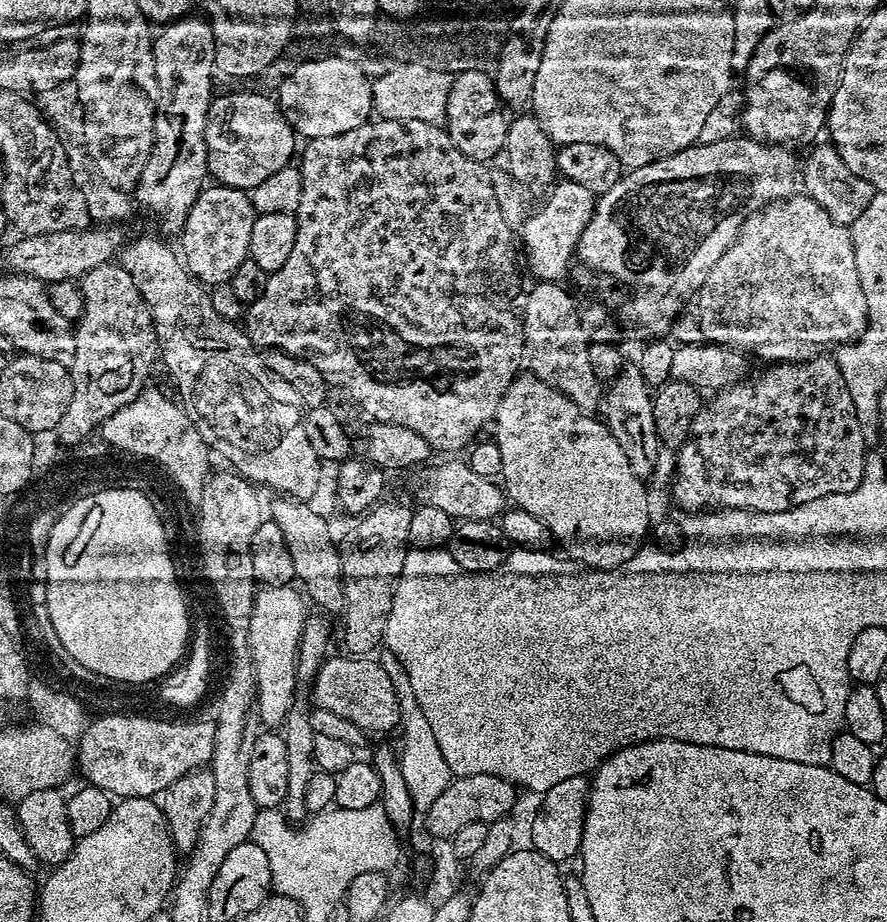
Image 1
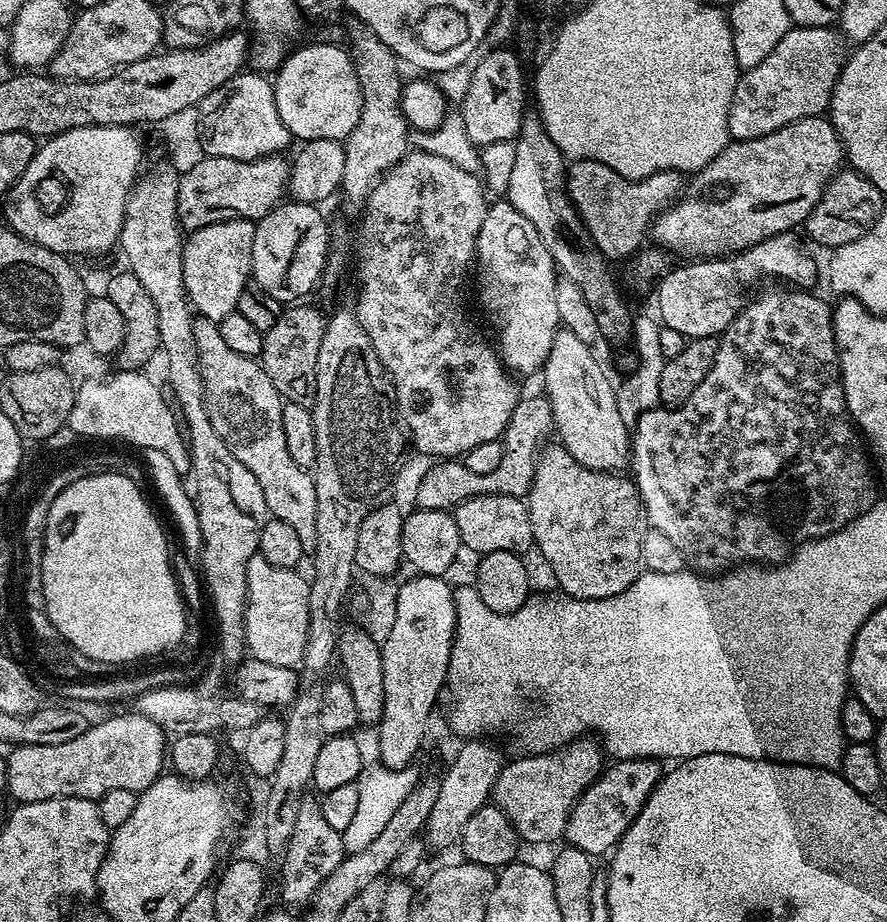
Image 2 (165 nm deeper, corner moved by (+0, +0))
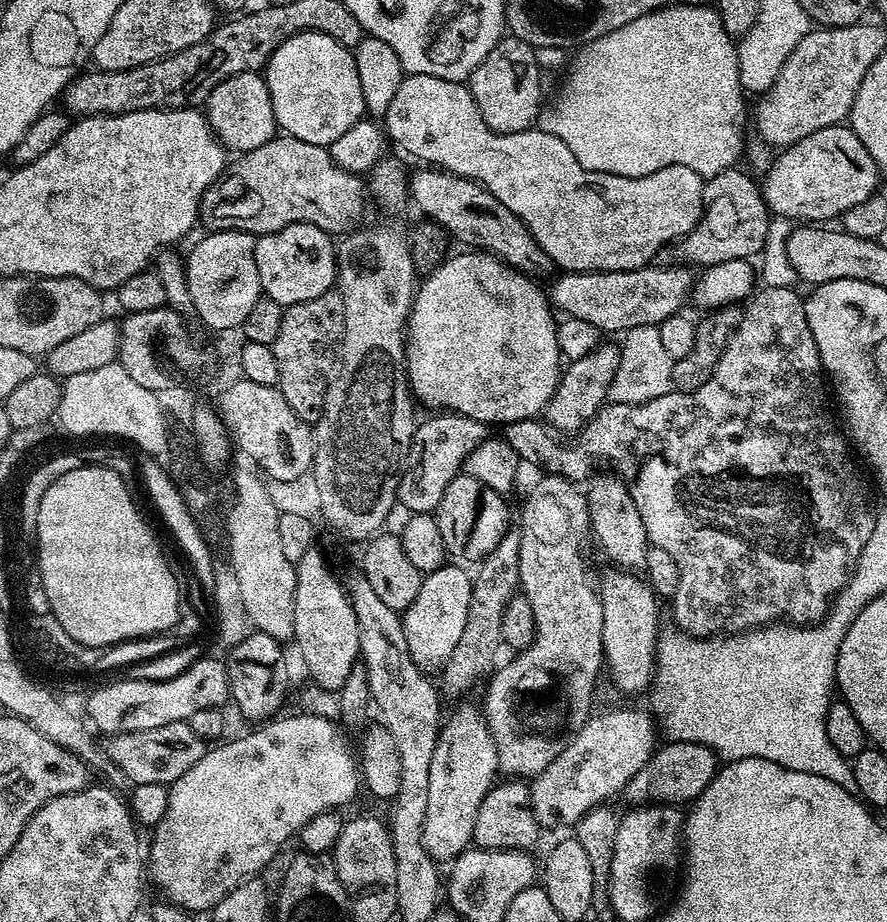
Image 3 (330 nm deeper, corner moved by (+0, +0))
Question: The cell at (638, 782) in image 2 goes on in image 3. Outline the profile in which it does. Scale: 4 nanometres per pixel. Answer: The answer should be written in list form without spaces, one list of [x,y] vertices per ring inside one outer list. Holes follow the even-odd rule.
[[[667,741],[652,753],[649,762],[638,770],[624,791],[631,803],[668,803],[674,806],[689,803],[700,796],[716,776],[720,760],[712,748],[701,743]]]

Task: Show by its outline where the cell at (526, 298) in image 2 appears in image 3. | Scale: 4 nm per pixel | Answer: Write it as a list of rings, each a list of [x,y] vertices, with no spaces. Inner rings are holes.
[[[466,250],[464,254],[456,254],[448,260],[437,263],[425,279],[417,285],[413,293],[412,306],[405,325],[404,364],[407,370],[408,385],[413,397],[420,403],[432,407],[432,410],[457,412],[462,416],[474,418],[489,426],[503,426],[514,422],[535,419],[548,404],[557,388],[562,371],[562,353],[557,340],[558,324],[554,322],[554,312],[547,293],[538,288],[531,277],[517,271],[504,263],[500,257],[483,250]]]

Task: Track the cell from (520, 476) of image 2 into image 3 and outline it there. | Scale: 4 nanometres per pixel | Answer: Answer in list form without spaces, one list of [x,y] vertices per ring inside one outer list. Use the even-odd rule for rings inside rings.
[[[601,342],[596,345],[593,352],[571,361],[561,371],[557,388],[542,411],[543,419],[553,433],[575,434],[581,432],[595,418],[596,413],[604,407],[608,400],[611,380],[614,378],[615,371],[618,370],[619,356],[620,349],[615,343],[612,345]]]

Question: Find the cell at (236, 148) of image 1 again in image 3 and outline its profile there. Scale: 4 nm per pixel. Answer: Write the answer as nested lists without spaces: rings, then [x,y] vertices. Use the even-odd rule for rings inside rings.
[[[260,72],[234,74],[226,82],[218,82],[208,95],[206,115],[213,134],[232,154],[258,150],[258,146],[266,146],[278,132],[268,83]]]

